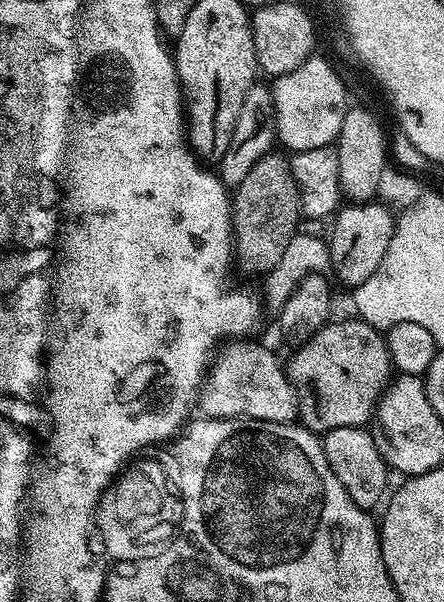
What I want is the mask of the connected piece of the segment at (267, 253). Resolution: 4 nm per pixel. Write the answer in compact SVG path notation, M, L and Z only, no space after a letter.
M271 150L247 173L247 178L235 186L231 196L235 254L239 264L266 274L279 262L291 238L299 232L297 223L303 220L301 191L293 177L293 166L288 155L280 156Z

